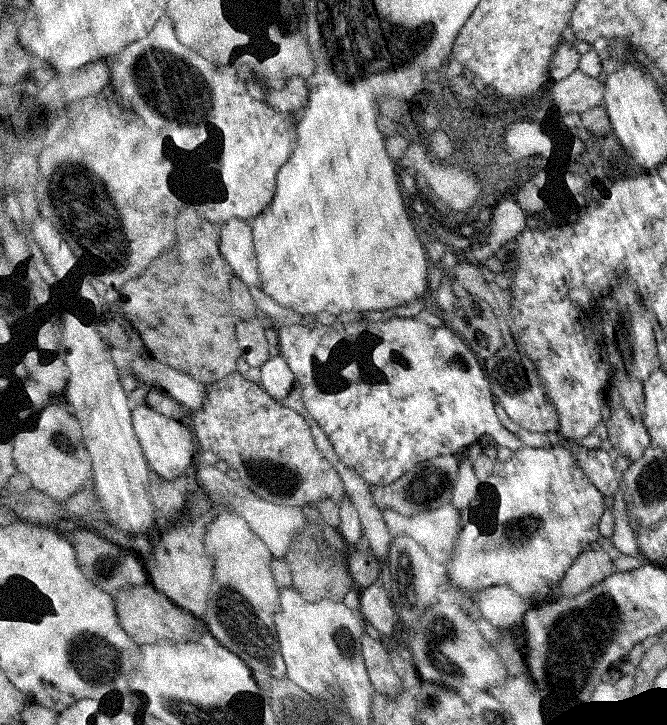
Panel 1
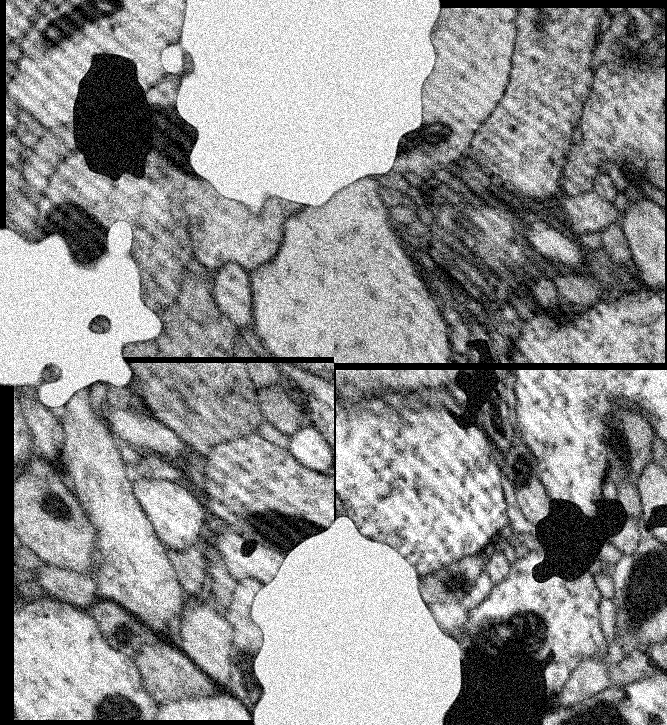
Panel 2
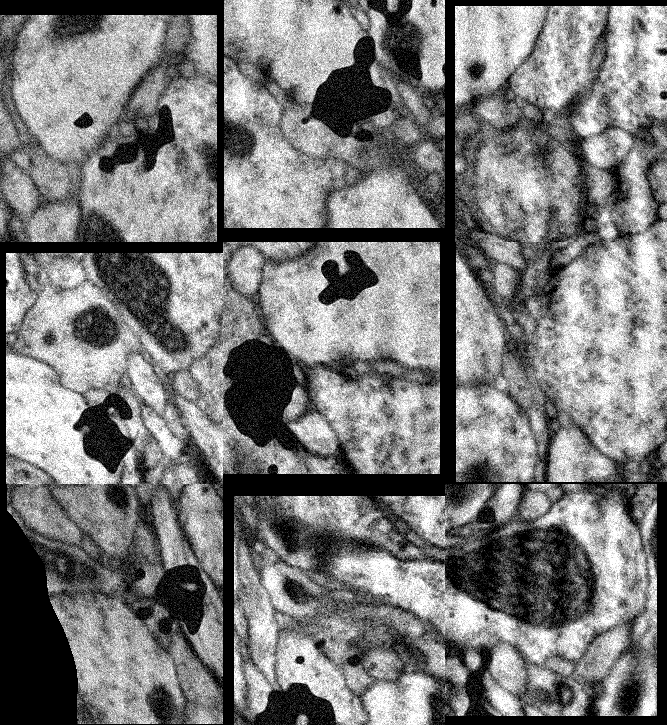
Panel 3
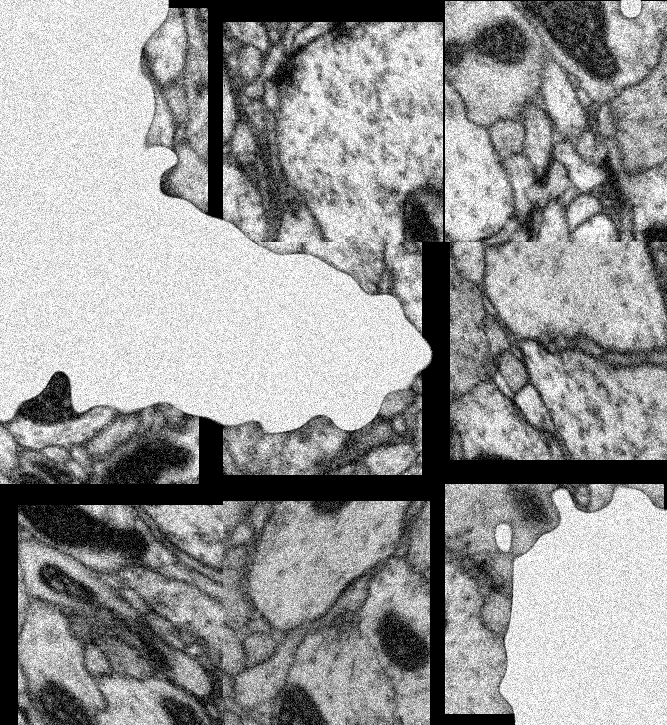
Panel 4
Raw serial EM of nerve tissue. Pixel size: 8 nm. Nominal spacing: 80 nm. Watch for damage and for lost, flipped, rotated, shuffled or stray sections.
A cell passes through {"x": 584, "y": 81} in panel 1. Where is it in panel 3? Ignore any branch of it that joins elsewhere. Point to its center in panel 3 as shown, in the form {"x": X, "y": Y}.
{"x": 606, "y": 152}

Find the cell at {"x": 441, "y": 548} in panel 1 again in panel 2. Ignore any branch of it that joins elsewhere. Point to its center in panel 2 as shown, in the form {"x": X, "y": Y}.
{"x": 299, "y": 513}

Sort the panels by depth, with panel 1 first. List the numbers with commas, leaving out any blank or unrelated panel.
1, 2, 4, 3

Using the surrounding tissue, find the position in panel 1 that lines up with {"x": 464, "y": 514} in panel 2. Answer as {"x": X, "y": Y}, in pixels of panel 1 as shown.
{"x": 437, "y": 414}

